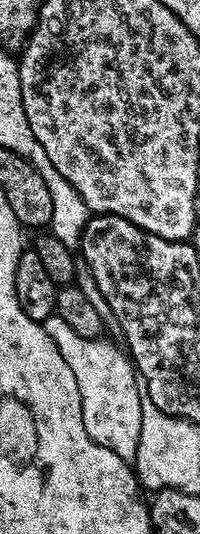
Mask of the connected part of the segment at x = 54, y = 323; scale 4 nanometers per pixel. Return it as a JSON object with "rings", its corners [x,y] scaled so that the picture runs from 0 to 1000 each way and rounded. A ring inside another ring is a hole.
{"rings":[[[295,592],[240,594],[215,605],[235,627],[295,650],[295,665],[335,672],[335,687],[395,717],[395,747],[415,755],[415,800],[495,837],[575,845],[595,860],[660,867],[695,837],[705,798],[710,723],[695,700],[630,655],[600,644],[560,646],[505,631],[400,631],[315,605]]]}

